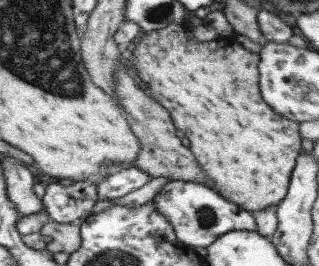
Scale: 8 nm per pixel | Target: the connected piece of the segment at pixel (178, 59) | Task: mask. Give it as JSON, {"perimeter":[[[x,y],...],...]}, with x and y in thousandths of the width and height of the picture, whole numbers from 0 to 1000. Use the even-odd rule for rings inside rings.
{"perimeter":[[[574,75],[567,90],[524,94],[448,132],[417,184],[417,263],[455,308],[473,368],[530,417],[549,481],[592,519],[592,556],[649,654],[646,677],[624,688],[680,714],[784,801],[868,774],[900,729],[931,590],[950,560],[937,459],[887,444],[824,376],[812,323],[812,203],[774,192],[730,139],[649,158],[602,150],[589,139],[599,94]]]}

